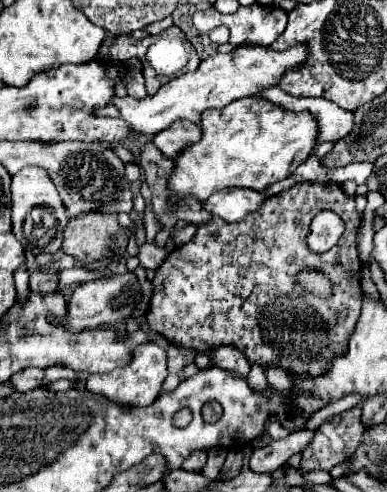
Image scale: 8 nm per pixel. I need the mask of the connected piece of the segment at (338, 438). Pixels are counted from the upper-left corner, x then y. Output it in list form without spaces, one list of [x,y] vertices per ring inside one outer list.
[[[359,407],[331,417],[317,429],[317,437],[313,437],[311,445],[307,445],[307,449],[301,453],[301,469],[331,471],[335,465],[355,453],[363,431],[365,427],[361,423]]]

